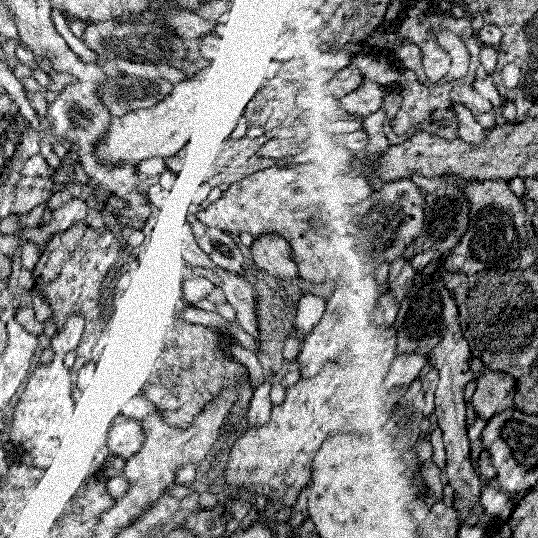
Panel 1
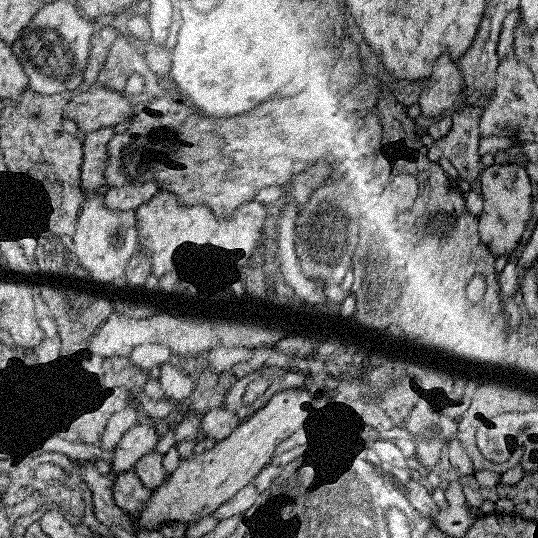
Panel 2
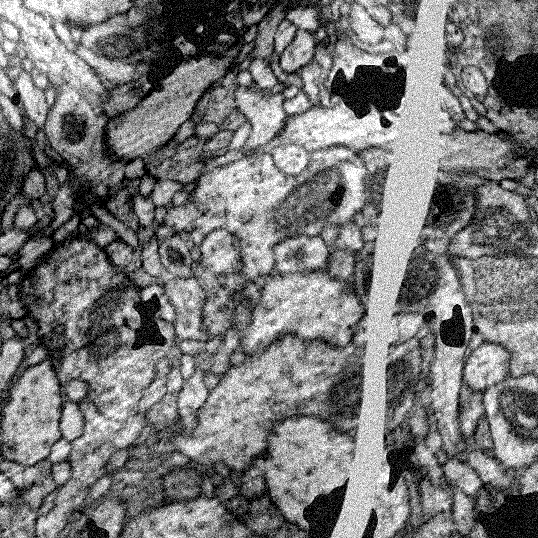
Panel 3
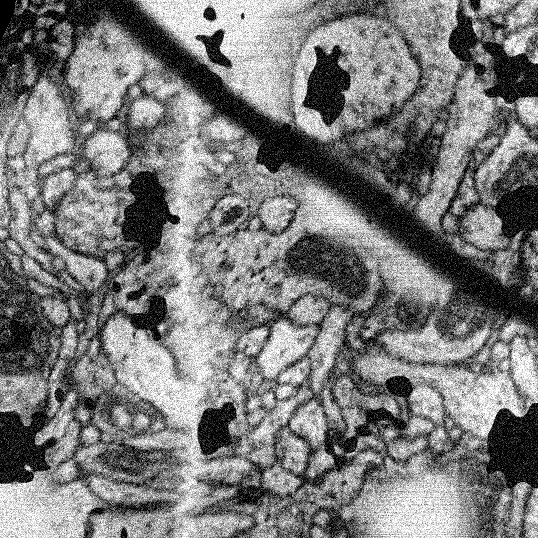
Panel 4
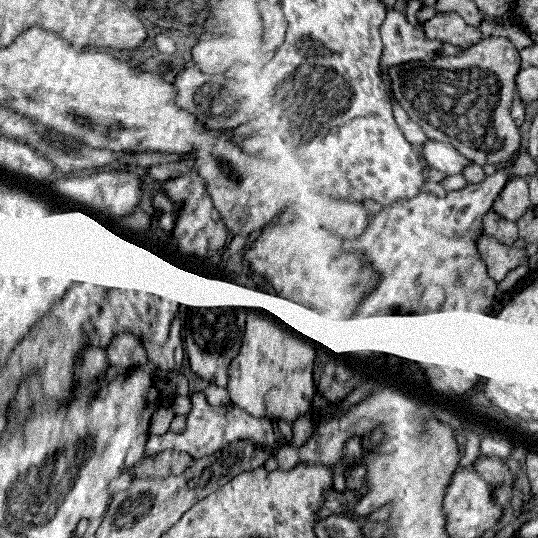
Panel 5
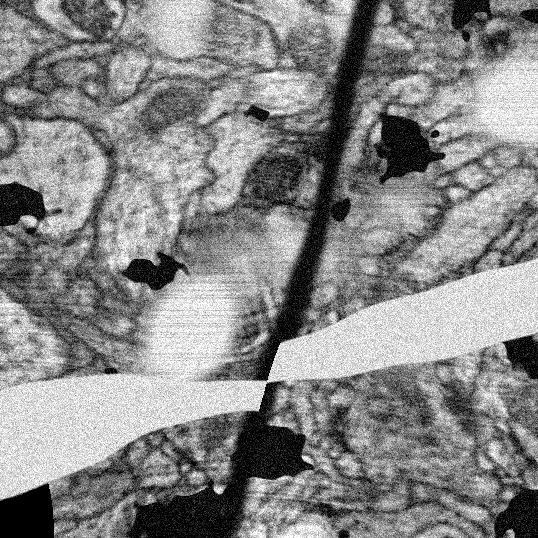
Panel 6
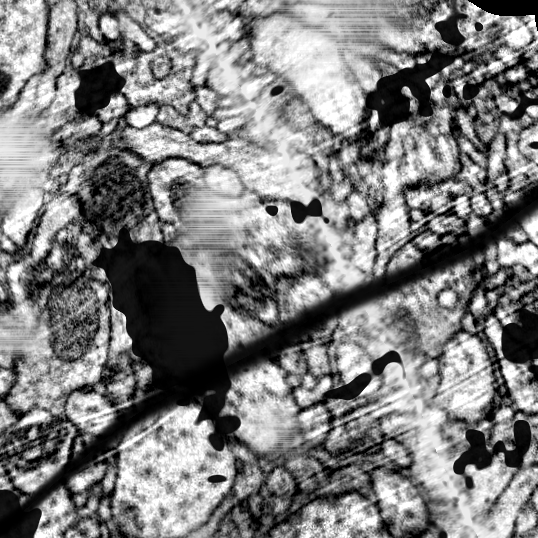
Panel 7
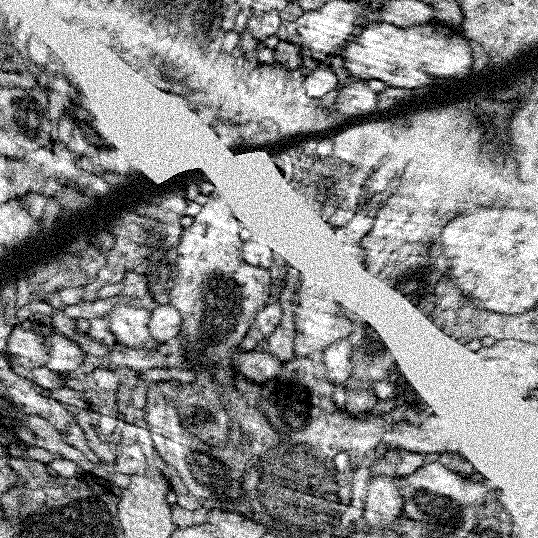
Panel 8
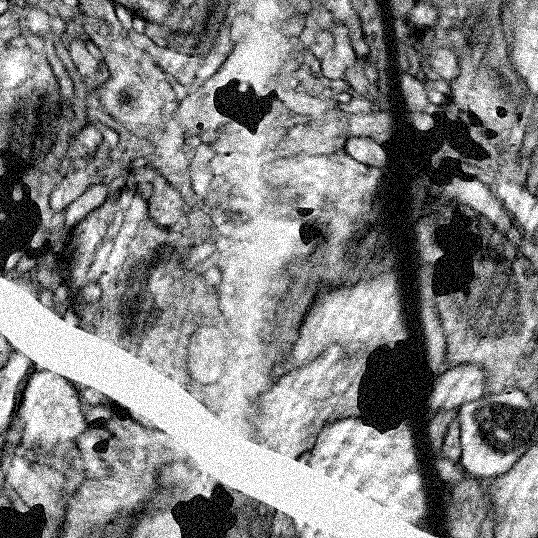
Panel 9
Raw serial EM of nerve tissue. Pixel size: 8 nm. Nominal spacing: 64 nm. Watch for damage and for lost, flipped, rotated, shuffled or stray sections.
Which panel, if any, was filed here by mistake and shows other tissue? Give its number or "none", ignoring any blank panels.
5

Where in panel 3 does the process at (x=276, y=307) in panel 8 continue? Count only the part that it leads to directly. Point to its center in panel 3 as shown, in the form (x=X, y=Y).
(x=306, y=253)

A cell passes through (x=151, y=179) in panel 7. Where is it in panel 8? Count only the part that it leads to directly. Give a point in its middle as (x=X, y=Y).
(x=222, y=293)

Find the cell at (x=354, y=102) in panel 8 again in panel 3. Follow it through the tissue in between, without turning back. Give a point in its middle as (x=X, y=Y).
(x=77, y=391)

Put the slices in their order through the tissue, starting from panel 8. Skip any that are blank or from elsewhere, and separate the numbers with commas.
8, 4, 1, 3, 9, 7, 2, 6

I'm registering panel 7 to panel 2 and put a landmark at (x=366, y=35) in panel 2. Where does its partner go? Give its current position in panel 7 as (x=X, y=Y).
(x=286, y=528)

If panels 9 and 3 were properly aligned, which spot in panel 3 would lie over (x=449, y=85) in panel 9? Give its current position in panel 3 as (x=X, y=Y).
(x=480, y=101)

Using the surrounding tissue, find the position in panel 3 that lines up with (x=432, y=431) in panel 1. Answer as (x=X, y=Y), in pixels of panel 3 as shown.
(x=423, y=400)

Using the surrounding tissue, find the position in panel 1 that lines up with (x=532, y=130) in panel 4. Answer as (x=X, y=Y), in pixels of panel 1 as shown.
(x=528, y=493)

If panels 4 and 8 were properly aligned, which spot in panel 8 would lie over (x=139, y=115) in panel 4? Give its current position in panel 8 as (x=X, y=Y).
(x=357, y=93)

